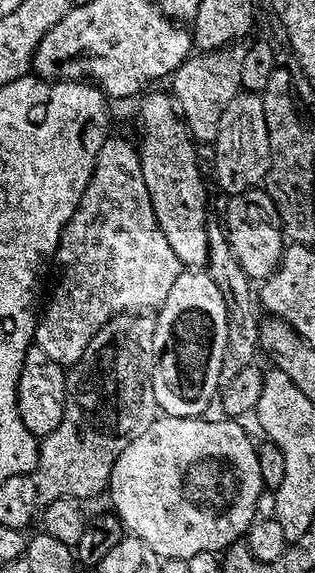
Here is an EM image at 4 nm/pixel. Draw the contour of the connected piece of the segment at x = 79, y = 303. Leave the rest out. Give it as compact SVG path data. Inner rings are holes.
M107 138L100 146L90 181L72 218L60 234L52 264L58 267L58 281L54 284L46 313L34 325L33 343L57 364L73 366L80 354L84 354L88 342L92 342L96 330L103 328L112 317L146 314L162 307L164 298L168 298L168 290L172 290L172 282L176 282L184 266L176 254L172 254L172 248L156 222L156 214L144 186L138 150L133 143L130 145L126 140Z

